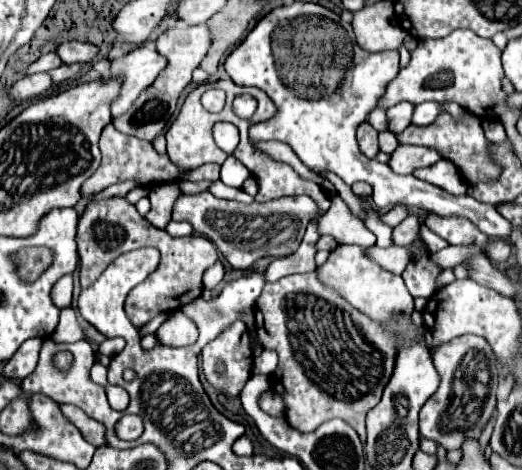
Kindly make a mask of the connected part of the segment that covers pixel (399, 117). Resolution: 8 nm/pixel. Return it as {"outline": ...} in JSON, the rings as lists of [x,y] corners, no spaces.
{"outline":[[[397,103],[395,107],[389,107],[387,109],[387,129],[391,133],[401,133],[403,129],[407,129],[411,125],[411,115],[413,115],[413,105],[411,103]]]}

